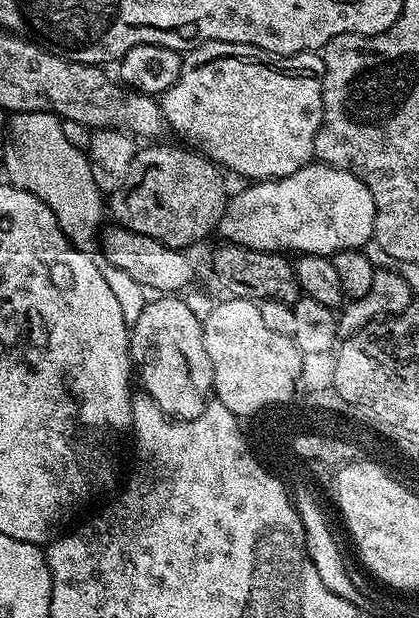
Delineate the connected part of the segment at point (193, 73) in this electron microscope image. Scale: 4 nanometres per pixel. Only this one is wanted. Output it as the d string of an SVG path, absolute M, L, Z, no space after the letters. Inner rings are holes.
M204 42L201 46L194 47L183 57L182 71L176 80L164 93L160 95L162 117L166 119L166 125L172 131L175 130L182 138L187 138L201 153L205 154L211 162L217 164L223 171L235 170L242 180L265 180L268 178L283 178L292 176L300 168L310 165L314 158L314 141L318 130L322 126L322 73L324 64L322 55L318 52L307 52L305 54L292 54L279 56L269 54L255 46L248 44L236 44L235 42Z

